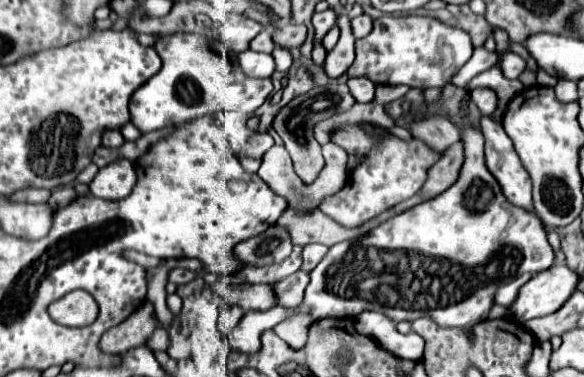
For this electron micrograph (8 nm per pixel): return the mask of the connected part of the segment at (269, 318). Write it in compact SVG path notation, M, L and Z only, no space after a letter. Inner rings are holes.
M269 308L269 310L253 310L247 312L239 324L233 328L229 336L229 344L233 350L243 352L243 354L253 354L255 350L261 348L259 338L265 330L273 328L277 322L289 316L289 310L283 308Z

